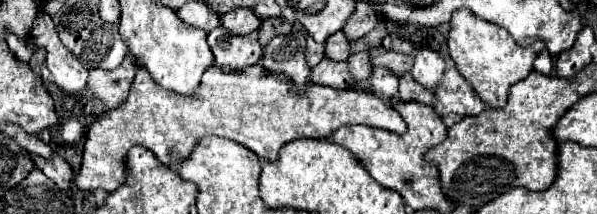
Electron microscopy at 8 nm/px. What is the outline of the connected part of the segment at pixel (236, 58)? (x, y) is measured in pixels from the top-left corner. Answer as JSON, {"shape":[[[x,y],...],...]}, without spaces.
{"shape":[[[220,27],[208,33],[208,45],[214,53],[214,61],[218,67],[242,69],[248,65],[256,65],[262,59],[262,45],[258,43],[258,33],[250,35],[228,35]]]}

